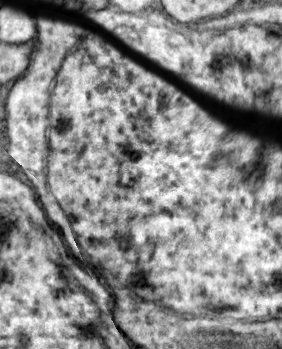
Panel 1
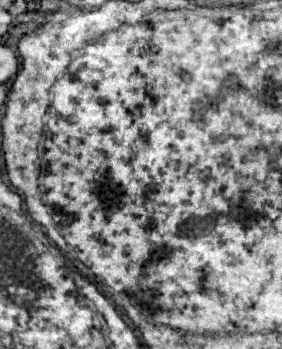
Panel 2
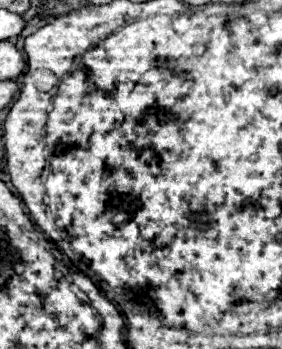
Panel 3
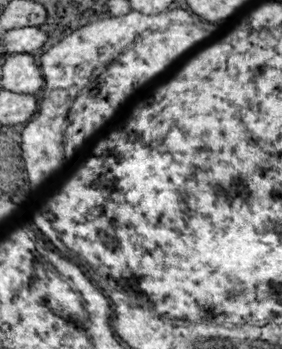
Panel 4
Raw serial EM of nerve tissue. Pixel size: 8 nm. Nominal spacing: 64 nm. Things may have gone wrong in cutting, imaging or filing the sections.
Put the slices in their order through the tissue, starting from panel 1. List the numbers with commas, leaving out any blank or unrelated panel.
1, 4, 3, 2

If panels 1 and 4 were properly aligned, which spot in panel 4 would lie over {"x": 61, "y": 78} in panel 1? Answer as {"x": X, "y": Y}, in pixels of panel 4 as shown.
{"x": 73, "y": 118}

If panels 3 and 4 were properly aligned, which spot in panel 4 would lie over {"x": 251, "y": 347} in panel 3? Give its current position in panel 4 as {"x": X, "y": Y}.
{"x": 243, "y": 339}

